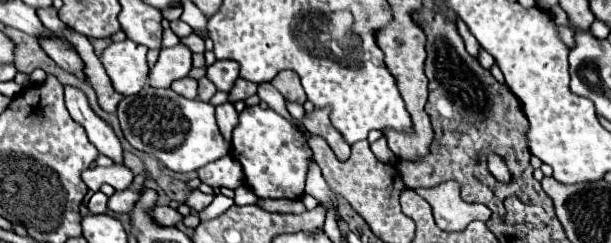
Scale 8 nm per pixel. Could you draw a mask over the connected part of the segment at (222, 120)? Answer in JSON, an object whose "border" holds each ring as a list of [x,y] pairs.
{"border":[[[230,102],[216,106],[216,120],[218,120],[218,128],[222,130],[222,136],[226,138],[228,146],[232,146],[232,130],[238,124],[238,112],[234,110],[234,106]]]}

